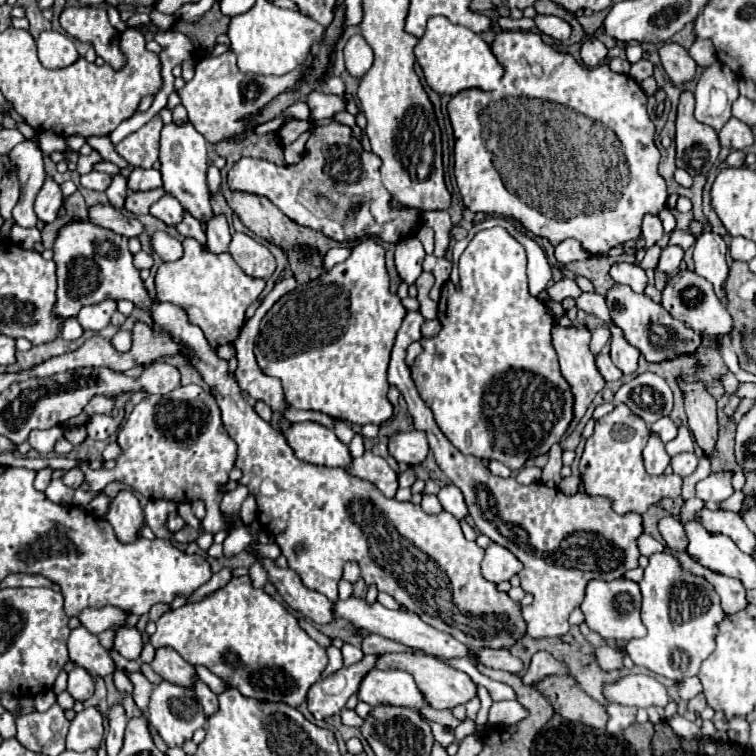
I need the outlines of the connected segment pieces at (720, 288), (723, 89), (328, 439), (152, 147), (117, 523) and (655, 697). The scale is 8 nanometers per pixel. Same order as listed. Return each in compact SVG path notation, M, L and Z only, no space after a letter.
M702 232L698 236L698 242L694 244L694 264L696 274L704 276L708 282L712 282L716 296L728 304L726 298L726 276L728 276L728 264L726 264L726 242L716 232Z
M716 62L706 68L696 86L696 120L714 128L716 132L732 118L732 102L738 94L738 76L734 72Z
M300 422L292 424L288 432L284 432L288 444L292 446L296 458L320 464L320 466L350 466L350 450L344 442L340 442L334 430L316 424L316 422Z
M154 116L138 132L124 138L116 146L116 152L134 168L152 168L152 164L158 160L162 126L164 124L162 124L160 116Z
M120 490L112 498L106 520L112 524L120 542L132 542L138 538L138 530L144 524L144 512L132 490Z
M644 674L624 676L620 682L608 684L604 692L612 702L618 702L622 706L638 706L638 708L650 708L650 706L666 708L670 700L664 684Z

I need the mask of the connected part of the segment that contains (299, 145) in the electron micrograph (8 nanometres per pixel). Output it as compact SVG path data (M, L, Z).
M310 130L303 133L292 144L283 147L284 160L286 164L294 164L299 162L303 157L305 143L310 136Z

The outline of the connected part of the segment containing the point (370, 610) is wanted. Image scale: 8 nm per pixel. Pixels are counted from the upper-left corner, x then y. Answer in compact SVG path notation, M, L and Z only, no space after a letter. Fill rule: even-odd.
M350 596L348 600L338 600L338 602L334 602L334 608L332 608L332 610L334 610L334 616L336 616L336 618L344 618L344 620L348 620L350 624L362 628L362 630L368 630L370 634L384 636L384 638L394 640L394 642L400 642L400 644L404 644L404 646L416 648L416 650L420 650L420 652L424 652L424 654L432 654L432 656L440 656L440 658L474 658L474 656L476 656L476 650L470 650L466 644L458 642L454 636L432 628L430 624L426 624L424 620L420 620L418 614L384 608L378 600L372 602L372 604L368 604L364 598Z

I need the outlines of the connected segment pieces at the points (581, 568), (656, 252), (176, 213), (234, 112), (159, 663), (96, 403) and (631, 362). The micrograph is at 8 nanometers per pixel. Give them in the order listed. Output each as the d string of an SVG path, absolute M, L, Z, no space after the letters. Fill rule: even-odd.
M420 312L406 314L394 342L392 360L388 366L388 382L398 386L402 392L416 430L424 430L428 434L430 450L434 452L440 470L454 486L462 490L478 530L492 542L508 548L524 564L524 570L520 570L518 576L524 592L534 596L534 602L522 608L522 616L528 622L528 636L562 636L568 632L568 616L576 606L582 604L584 590L590 580L598 578L610 582L622 578L624 572L638 568L640 552L636 540L644 534L642 516L636 512L620 516L612 510L610 500L590 496L586 492L568 496L558 488L548 488L544 484L522 486L514 476L500 478L490 474L484 460L458 452L458 448L454 448L454 444L434 422L430 408L418 396L410 370L404 362L406 348L422 338L422 324L424 318ZM576 532L590 532L590 536L572 536Z
M658 244L650 246L650 248L646 250L646 256L644 256L644 260L642 260L642 264L640 264L640 266L642 266L644 270L654 270L654 268L656 268L656 264L658 264L660 252L662 252L662 248L660 248Z
M164 194L152 208L150 208L150 214L158 220L162 220L166 226L176 226L178 220L182 220L182 204L178 204L178 200L170 194Z
M224 52L222 56L202 58L196 64L196 74L190 82L178 90L182 106L188 110L190 124L212 144L242 134L246 130L246 116L264 108L266 102L276 98L278 94L292 90L300 76L308 70L308 66L288 72L284 76L254 76L238 70L234 52Z
M158 648L152 668L164 678L180 678L180 686L184 688L194 688L196 684L196 668L182 660L182 656L178 656L172 648Z
M96 396L96 398L92 398L92 402L84 408L82 416L68 420L68 422L66 422L66 426L80 426L80 424L86 424L86 422L88 422L88 418L92 418L94 414L110 414L112 406L114 406L114 400L104 398L104 396Z
M614 324L612 326L612 344L610 346L610 356L612 356L612 362L624 372L624 374L632 374L636 368L638 368L638 358L640 358L640 352L638 348L634 348L632 344L628 344L622 336L622 330L618 330Z

